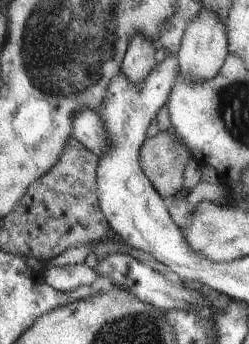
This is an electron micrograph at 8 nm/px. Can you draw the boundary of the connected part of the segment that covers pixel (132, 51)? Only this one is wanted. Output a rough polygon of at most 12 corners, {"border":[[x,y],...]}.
{"border":[[137,32],[126,51],[121,72],[134,84],[157,65],[158,46]]}

